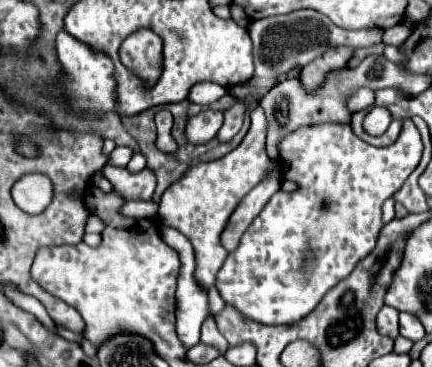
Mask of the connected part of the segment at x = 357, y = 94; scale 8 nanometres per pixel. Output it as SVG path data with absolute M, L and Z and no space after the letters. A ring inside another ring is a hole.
M356 88L356 90L352 90L352 94L348 96L348 100L346 100L346 106L348 106L348 110L354 114L354 112L360 112L360 110L364 110L364 108L370 108L372 104L374 104L374 90L370 90L370 88Z

